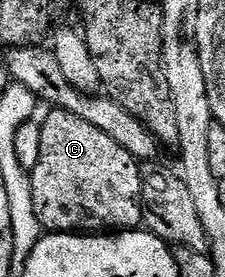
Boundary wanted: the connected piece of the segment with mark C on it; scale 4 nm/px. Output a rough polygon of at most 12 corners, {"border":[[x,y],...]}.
{"border":[[65,109],[30,171],[48,233],[132,231],[142,165]]}

